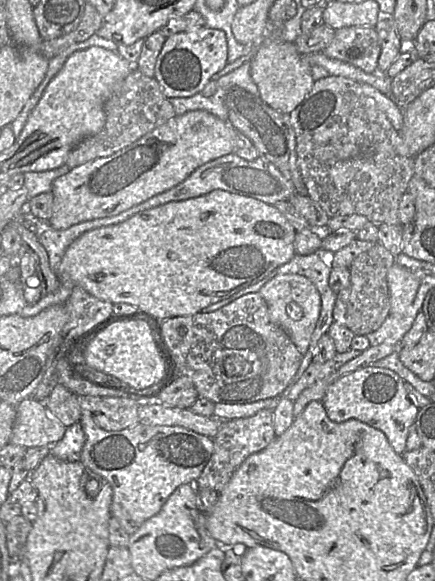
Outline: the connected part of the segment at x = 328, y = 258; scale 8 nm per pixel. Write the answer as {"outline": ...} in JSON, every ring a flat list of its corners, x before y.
{"outline":[[319,249,318,251,312,253,312,254,308,254,308,255,295,254,292,257,292,259,290,259,287,263,275,268,261,280,235,292,234,294,232,294,228,297,223,298,222,300,220,300,218,302,215,302,215,303,212,303,212,304,206,306,205,308,203,308,201,310,201,312,207,313,207,312,215,311,215,310,221,308,222,306,232,302,233,300,235,300,245,294,258,292,264,284,266,284,270,279,275,277,276,275,299,274,299,275,305,276,316,286,316,288,318,289,318,291,321,295,321,301,322,301,321,312,320,312,318,321,316,323,315,330,311,337,311,354,313,357,313,355,315,354,315,346,316,346,318,340,324,333,326,333,328,331,329,327,334,323,333,310,335,307,336,299,337,299,337,293,335,293,330,288,329,283,328,283,329,276,332,271,332,267,331,267,330,263,333,259,333,255,335,254,335,252,332,252,332,251,324,251,324,252,325,252,325,255,323,255,322,251]]}

